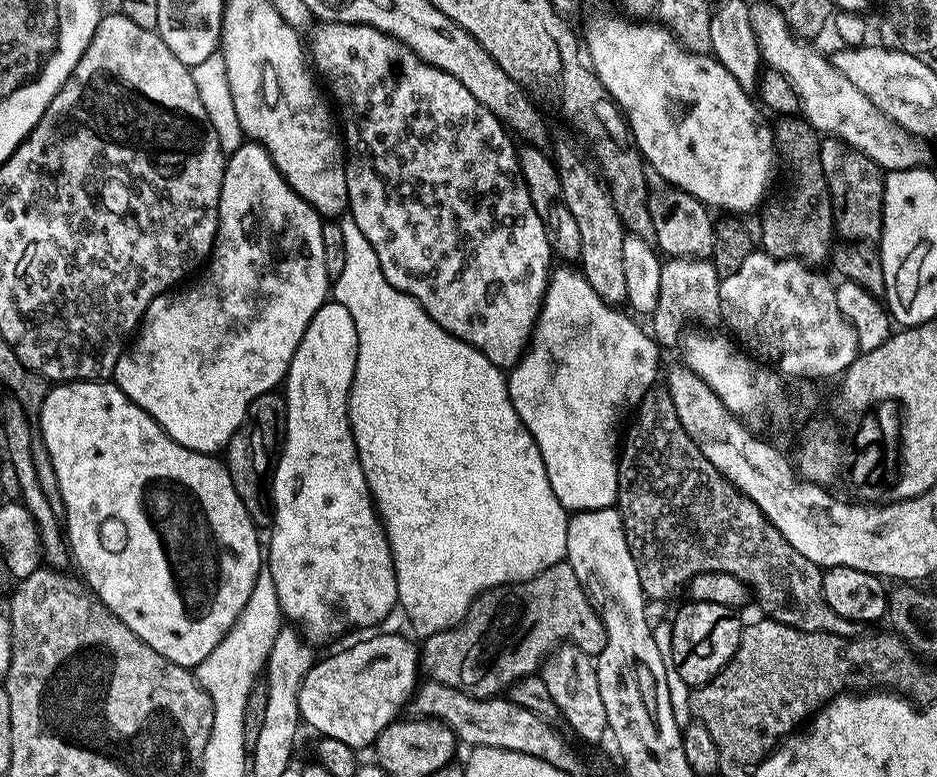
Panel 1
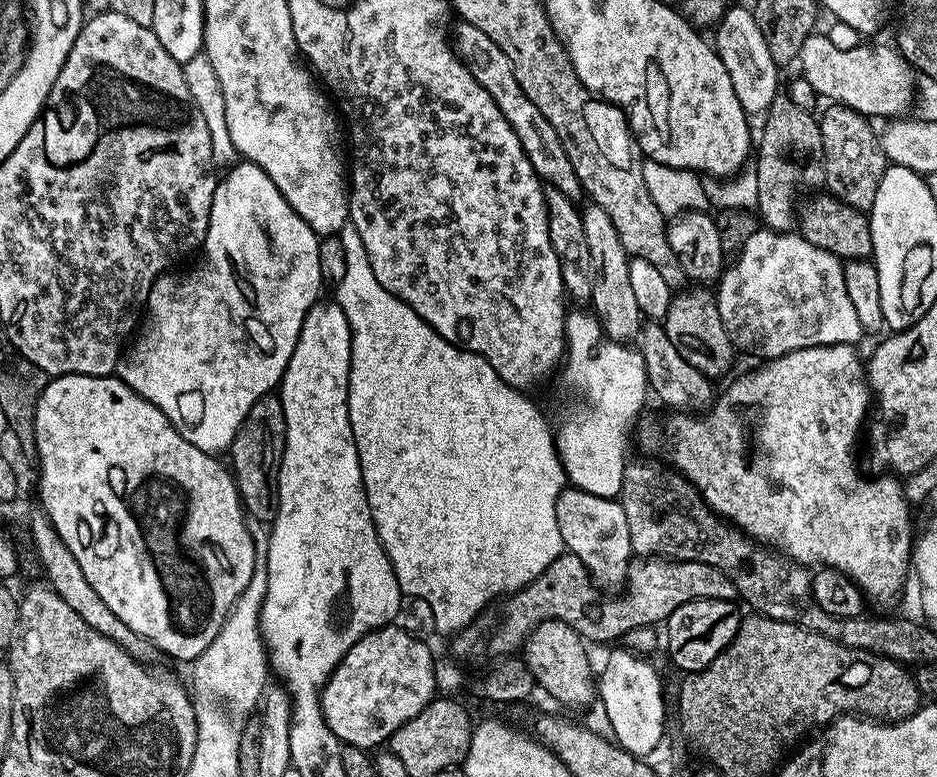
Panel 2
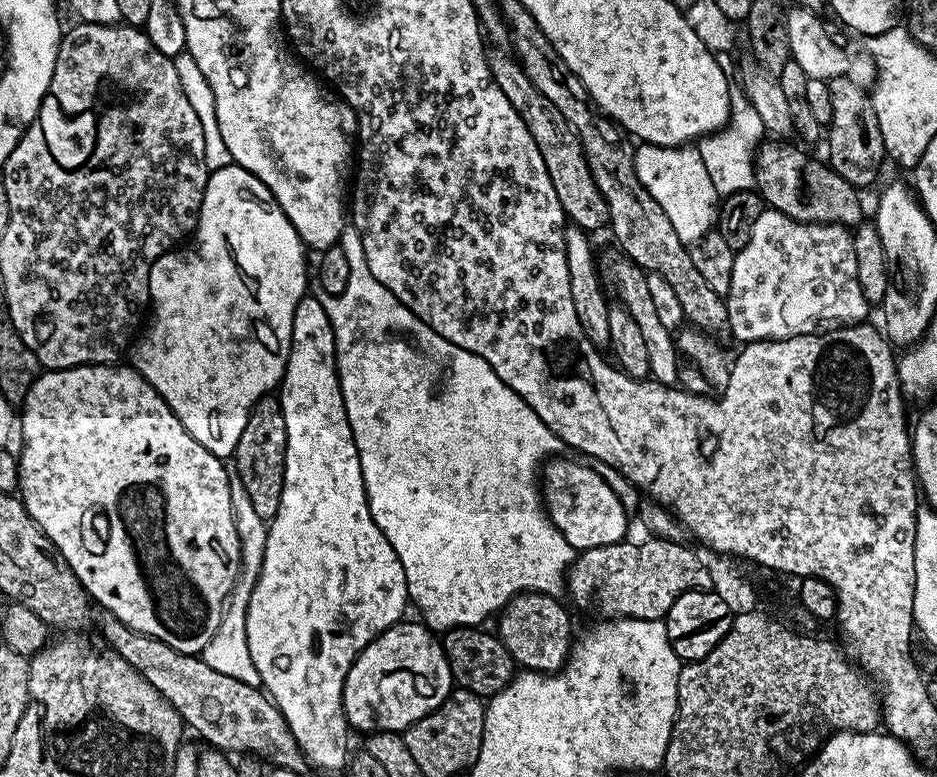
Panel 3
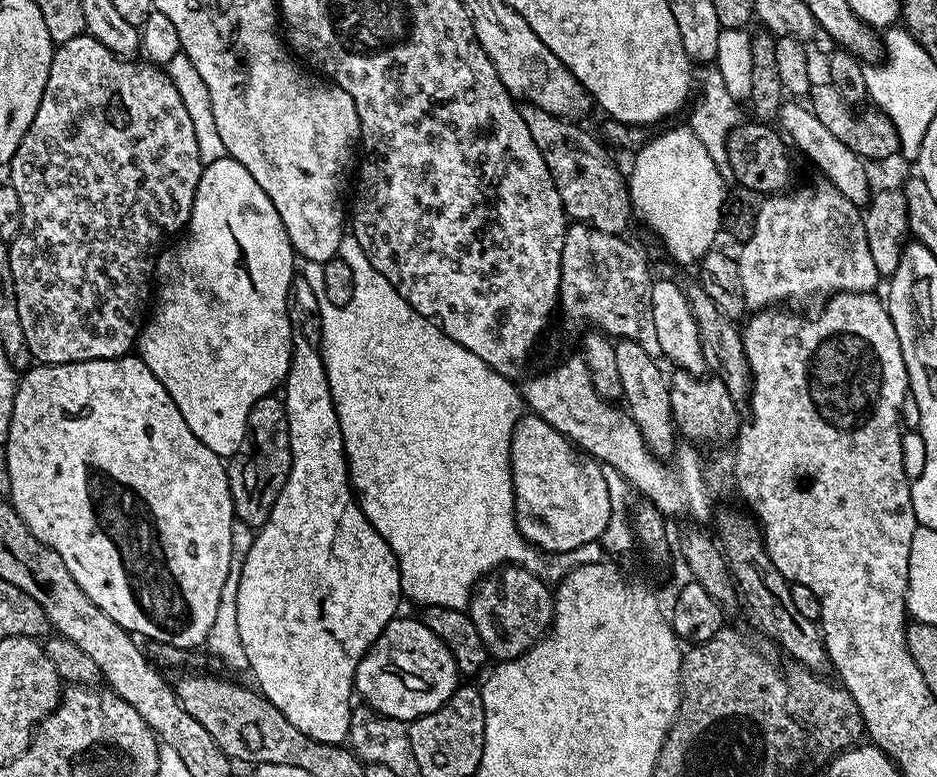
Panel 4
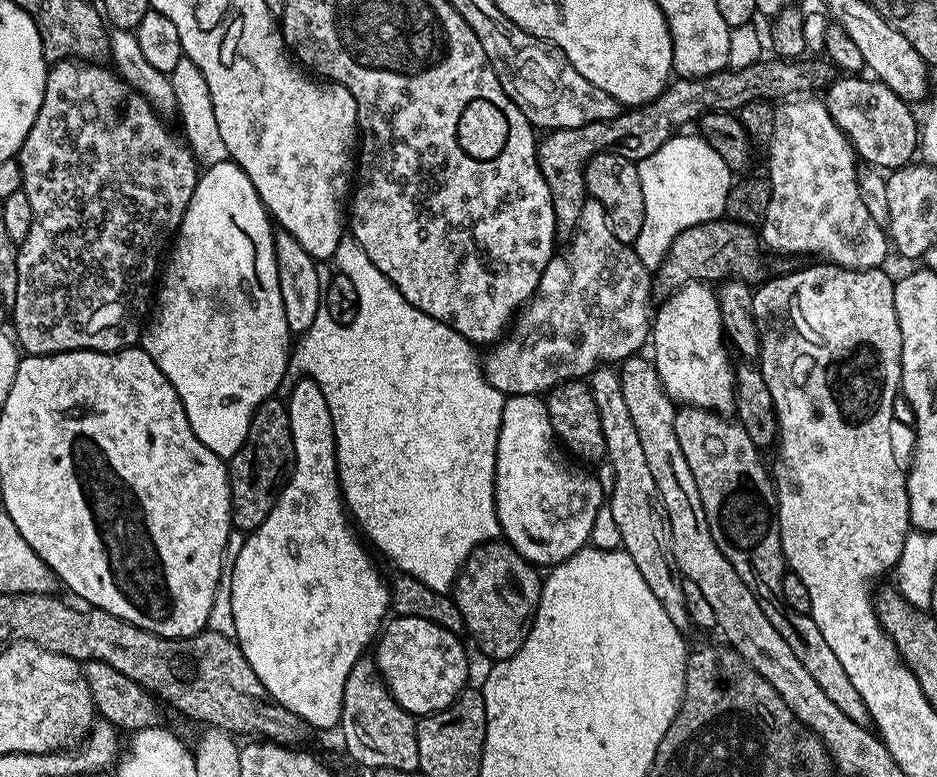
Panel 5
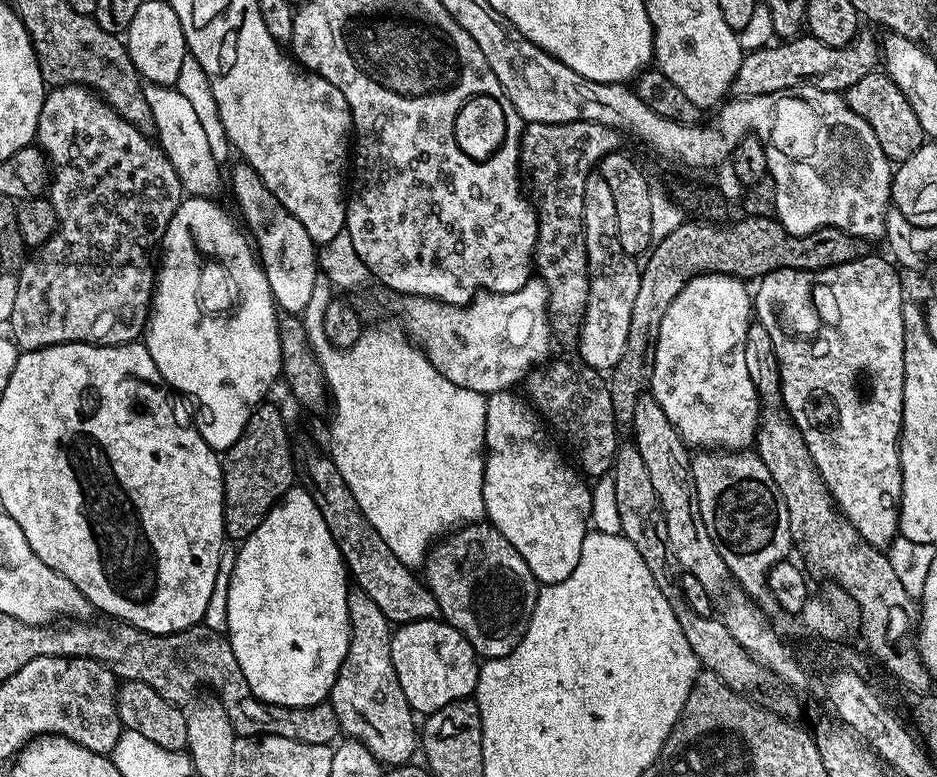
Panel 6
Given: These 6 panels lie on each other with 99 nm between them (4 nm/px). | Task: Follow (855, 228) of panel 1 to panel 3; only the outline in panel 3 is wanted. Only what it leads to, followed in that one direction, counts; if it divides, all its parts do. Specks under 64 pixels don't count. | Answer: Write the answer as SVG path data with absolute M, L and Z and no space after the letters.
M839 76L827 81L830 90L830 106L832 107L832 123L827 125L826 140L828 136L827 163L846 182L853 184L857 190L867 189L876 183L876 171L880 163L886 160L882 133L878 126L878 116L872 105L869 89L858 86L848 76Z

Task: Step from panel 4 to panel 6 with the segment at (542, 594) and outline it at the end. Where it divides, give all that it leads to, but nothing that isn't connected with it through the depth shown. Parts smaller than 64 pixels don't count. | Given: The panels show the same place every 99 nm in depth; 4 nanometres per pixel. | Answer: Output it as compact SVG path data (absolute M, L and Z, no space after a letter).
M491 523L465 524L445 535L428 553L422 576L438 602L444 623L454 626L454 630L458 630L472 643L477 657L489 660L502 658L508 656L510 650L518 646L518 642L522 642L536 605L538 582L530 566L522 562L522 554L518 554L518 550L514 550L514 546L510 546L510 542L506 542L503 534L493 528Z

